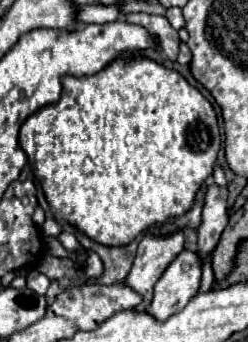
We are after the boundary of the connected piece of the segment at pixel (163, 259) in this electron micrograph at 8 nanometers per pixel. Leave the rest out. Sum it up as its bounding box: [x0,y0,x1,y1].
[123,232,183,312]

